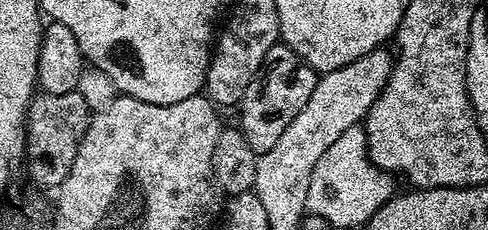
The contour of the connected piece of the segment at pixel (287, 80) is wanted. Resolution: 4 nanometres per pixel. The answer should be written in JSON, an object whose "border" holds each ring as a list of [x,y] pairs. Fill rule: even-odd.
{"border":[[[274,44],[269,54],[265,54],[261,70],[253,78],[253,82],[249,82],[249,90],[245,90],[243,102],[237,108],[238,123],[256,154],[268,152],[273,150],[273,146],[277,146],[277,138],[285,134],[289,122],[293,122],[293,118],[301,114],[305,102],[309,102],[309,94],[313,94],[316,79],[316,72],[288,44]]]}

